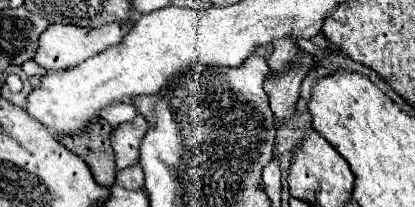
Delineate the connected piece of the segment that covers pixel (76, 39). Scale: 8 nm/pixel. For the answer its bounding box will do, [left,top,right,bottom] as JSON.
[34,20,134,72]

